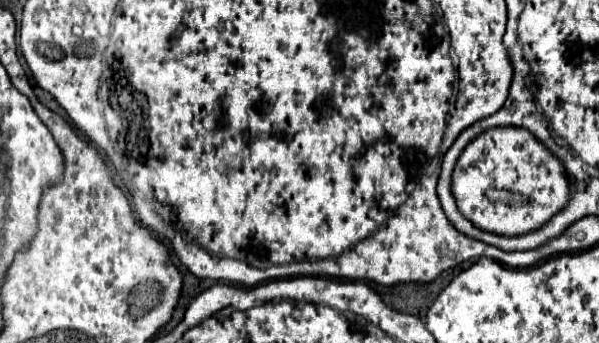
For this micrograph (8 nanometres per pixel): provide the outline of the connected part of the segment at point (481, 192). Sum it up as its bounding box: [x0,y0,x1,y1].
[453,129,571,237]

